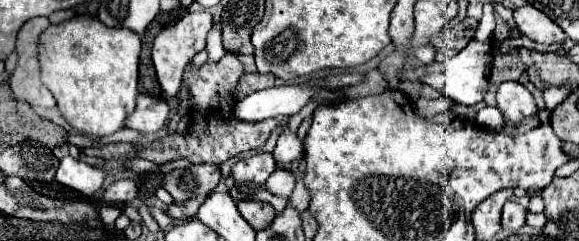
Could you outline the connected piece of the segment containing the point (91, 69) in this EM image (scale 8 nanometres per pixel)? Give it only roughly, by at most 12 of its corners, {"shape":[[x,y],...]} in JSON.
{"shape":[[77,16],[41,34],[63,118],[105,138],[137,100],[141,38]]}

